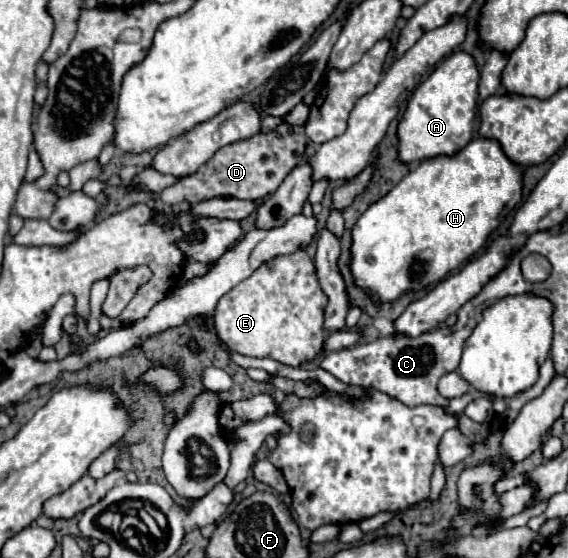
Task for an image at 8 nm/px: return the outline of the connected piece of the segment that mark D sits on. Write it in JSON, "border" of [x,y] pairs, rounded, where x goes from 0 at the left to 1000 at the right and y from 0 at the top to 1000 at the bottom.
{"border":[[[493,220],[486,231],[472,238],[451,238],[437,249],[423,249],[405,256],[377,274],[370,289],[363,289],[345,310],[310,321],[306,332],[292,335],[282,346],[282,357],[292,367],[317,367],[324,360],[349,364],[373,353],[419,353],[419,357],[465,357],[482,346],[500,317],[535,289],[535,274],[542,263],[542,246],[535,228]]]}

